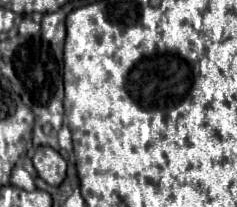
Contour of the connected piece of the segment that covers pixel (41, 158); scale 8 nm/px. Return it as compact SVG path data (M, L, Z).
M38 147L32 163L38 171L38 175L48 183L48 185L60 185L66 179L66 161L58 151L52 147Z

